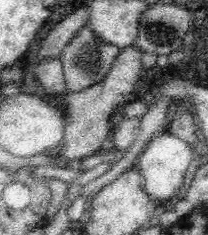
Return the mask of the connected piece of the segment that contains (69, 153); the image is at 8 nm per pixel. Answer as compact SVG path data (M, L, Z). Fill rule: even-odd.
M132 44L118 54L118 58L105 80L79 92L68 91L68 94L63 97L62 106L58 108L65 122L64 138L62 138L62 144L52 155L56 155L61 162L64 162L69 159L81 159L94 155L104 148L104 141L112 128L110 118L114 116L114 112L118 108L122 109L124 104L128 103L128 96L130 96L134 84L140 79L141 56L141 50Z

